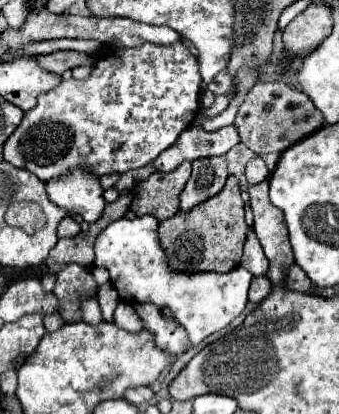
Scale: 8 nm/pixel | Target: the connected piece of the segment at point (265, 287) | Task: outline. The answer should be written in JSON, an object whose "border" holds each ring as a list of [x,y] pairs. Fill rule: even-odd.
{"border":[[[250,284],[250,290],[248,290],[248,300],[252,304],[258,304],[264,300],[264,296],[268,296],[270,292],[270,284]]]}

